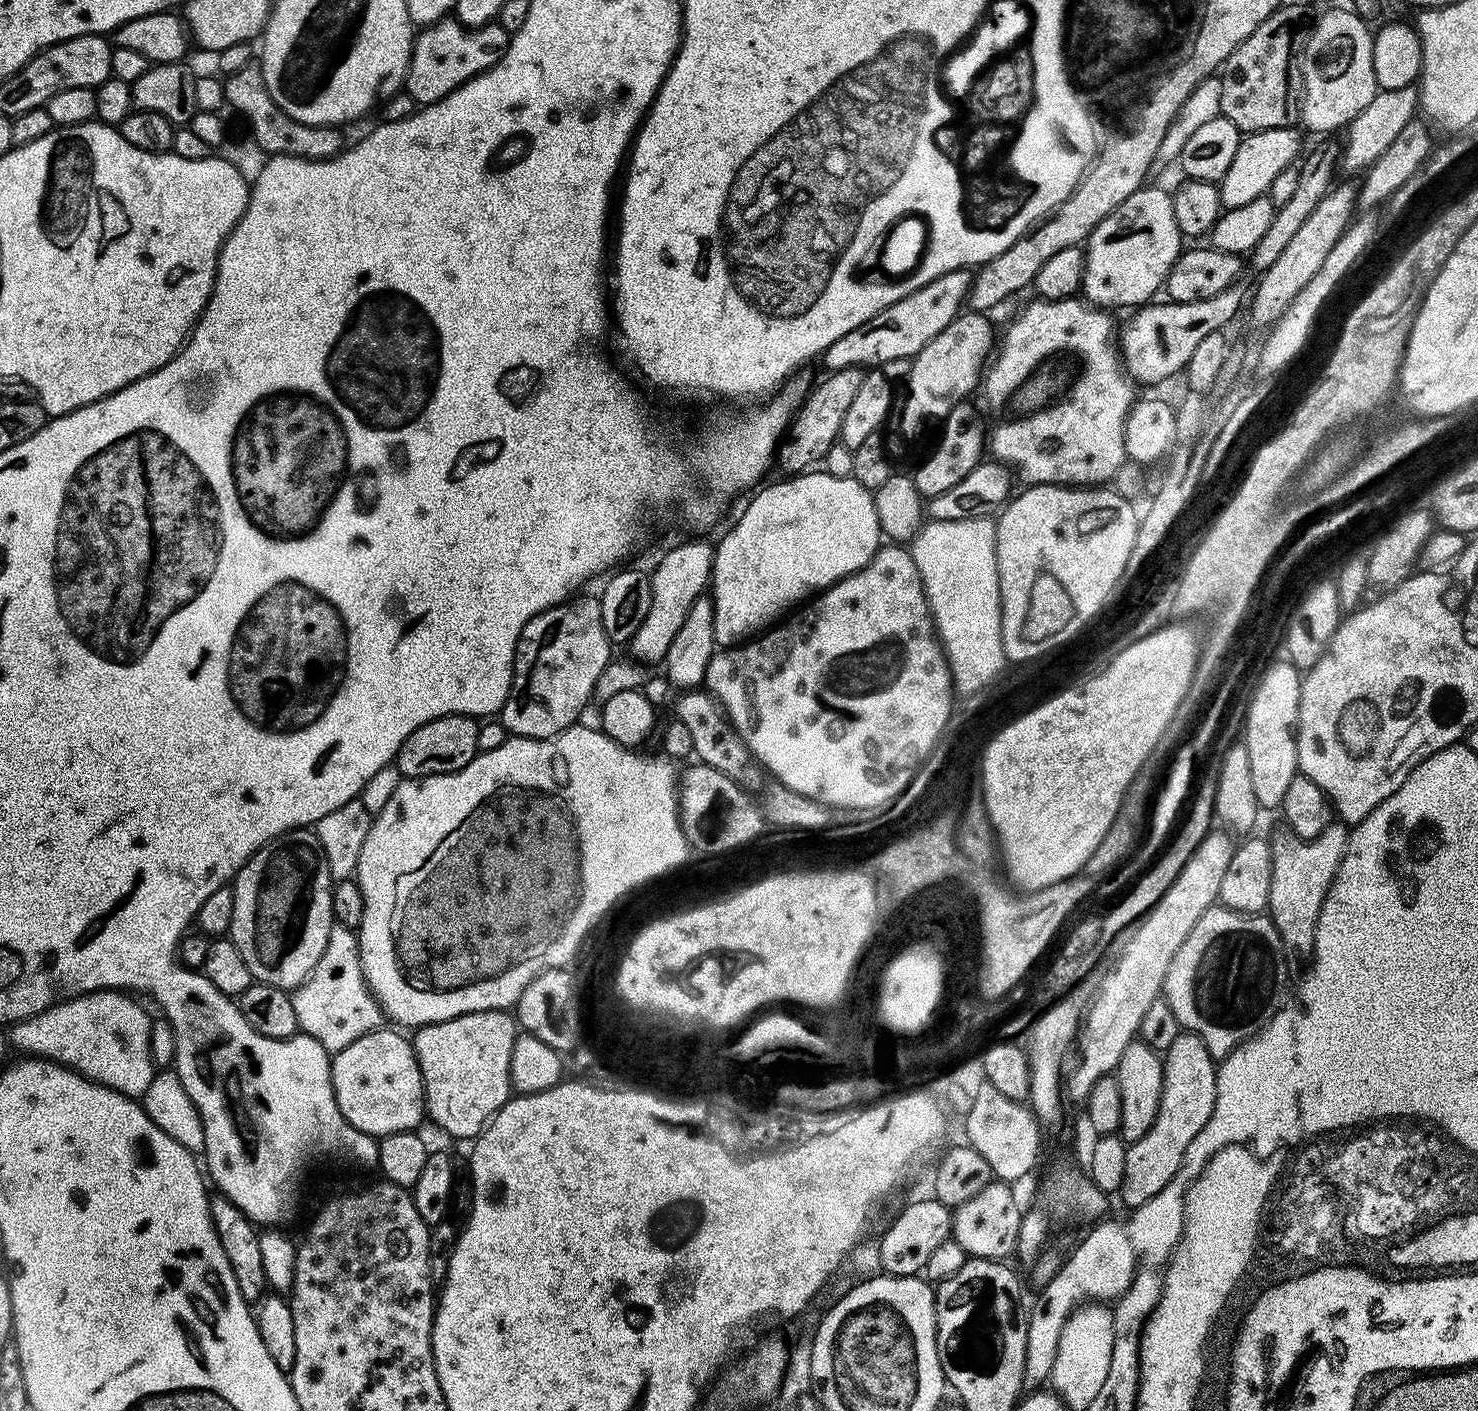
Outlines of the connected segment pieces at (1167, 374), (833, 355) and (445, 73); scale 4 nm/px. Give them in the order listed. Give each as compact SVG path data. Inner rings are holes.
M1237 282L1235 284L1231 284L1230 287L1228 287L1226 290L1222 290L1218 294L1214 294L1214 298L1206 298L1205 300L1199 300L1198 302L1186 302L1185 304L1174 304L1171 302L1163 302L1164 304L1156 304L1157 302L1149 302L1143 306L1137 307L1135 311L1131 313L1132 316L1129 318L1128 321L1125 322L1124 325L1119 325L1118 328L1118 351L1120 354L1121 361L1124 365L1125 372L1128 373L1129 377L1137 385L1140 384L1160 384L1163 382L1163 380L1168 380L1171 378L1171 376L1178 377L1185 371L1185 369L1188 367L1188 363L1190 362L1191 354L1194 352L1195 349L1198 347L1198 342L1202 341L1202 338L1205 338L1208 334L1214 333L1214 331L1221 331L1224 329L1227 329L1227 324L1231 322L1232 319L1236 316L1236 311L1241 311L1242 305L1245 303L1246 300L1246 292L1244 296L1244 288L1242 286L1243 283Z
M964 266L950 270L934 278L934 282L926 282L926 286L914 290L914 294L906 294L906 298L894 302L894 306L886 306L886 310L862 322L862 326L850 330L850 334L842 334L838 342L822 353L825 369L828 372L847 368L876 370L886 362L911 360L917 356L931 340L942 334L942 330L946 330L946 326L950 326L955 316L961 315L964 299L972 288L972 276L968 272L971 271Z
M445 18L421 27L412 41L406 91L420 106L446 98L458 86L498 63L504 57L509 39L510 33L499 22L484 24L481 28L465 28L459 20Z

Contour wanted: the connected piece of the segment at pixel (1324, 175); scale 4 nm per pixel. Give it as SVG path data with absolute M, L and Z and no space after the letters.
M1320 144L1308 157L1306 156L1298 164L1300 173L1294 194L1290 194L1290 198L1286 198L1286 202L1277 207L1274 222L1270 222L1266 234L1262 234L1262 238L1258 238L1258 242L1252 247L1252 251L1247 257L1247 267L1249 264L1256 274L1263 274L1266 270L1270 270L1270 266L1274 266L1274 262L1278 262L1278 257L1282 255L1282 250L1286 250L1290 238L1294 238L1294 234L1298 234L1302 222L1306 222L1306 218L1310 218L1310 214L1314 214L1314 206L1318 206L1318 202L1322 202L1322 198L1328 195L1333 187L1332 174L1336 168L1338 170L1338 161L1342 156L1341 149L1337 145L1335 148L1332 144Z

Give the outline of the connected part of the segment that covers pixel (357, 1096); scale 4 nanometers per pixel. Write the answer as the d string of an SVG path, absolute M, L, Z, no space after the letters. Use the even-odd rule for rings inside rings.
M381 1030L358 1038L331 1061L332 1089L342 1114L368 1136L389 1136L419 1129L426 1116L424 1079L416 1061L416 1049L396 1032Z

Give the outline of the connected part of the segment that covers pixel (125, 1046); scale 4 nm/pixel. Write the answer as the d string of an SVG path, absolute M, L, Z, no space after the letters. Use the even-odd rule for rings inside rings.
M104 989L100 993L88 993L72 997L69 1000L57 1001L44 1011L32 1015L29 1019L19 1020L11 1027L12 1042L28 1056L53 1060L64 1067L75 1069L88 1079L132 1099L142 1098L148 1090L156 1073L156 1065L150 1054L150 1030L152 1018L127 993Z

